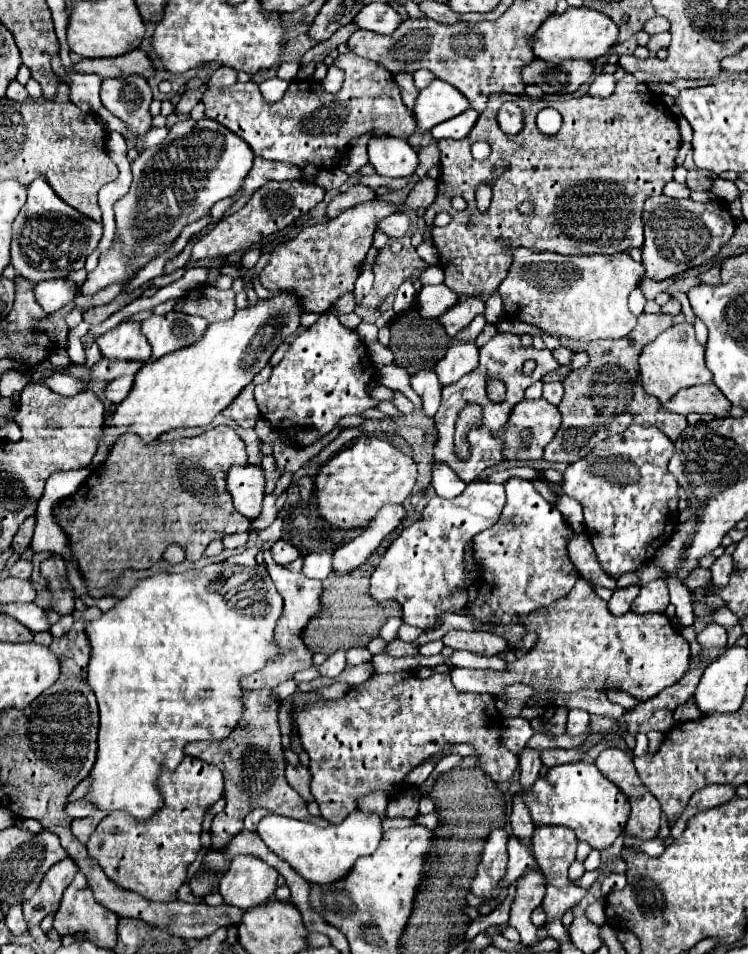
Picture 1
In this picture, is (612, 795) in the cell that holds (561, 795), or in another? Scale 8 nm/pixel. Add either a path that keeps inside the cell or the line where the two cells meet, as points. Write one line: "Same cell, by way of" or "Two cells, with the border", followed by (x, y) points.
Same cell, by way of (586, 792)

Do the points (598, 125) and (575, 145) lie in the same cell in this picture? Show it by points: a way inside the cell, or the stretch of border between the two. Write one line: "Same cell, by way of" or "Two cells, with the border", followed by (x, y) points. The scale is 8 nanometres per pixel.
Same cell, by way of (578, 142)

